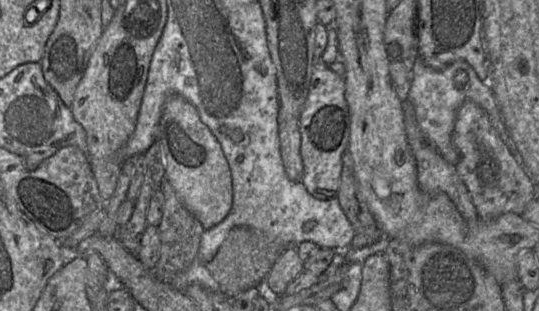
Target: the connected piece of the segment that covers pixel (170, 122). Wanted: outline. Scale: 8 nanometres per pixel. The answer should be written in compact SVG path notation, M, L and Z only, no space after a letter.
M172 95L165 102L159 123L158 140L165 163L165 180L172 185L178 199L205 230L216 226L228 215L232 207L231 171L218 140L200 120L197 109L184 97Z

